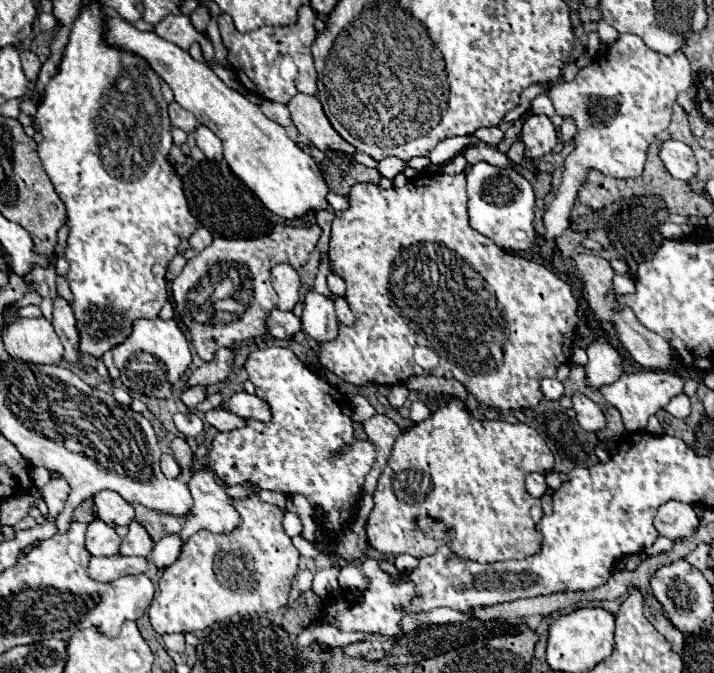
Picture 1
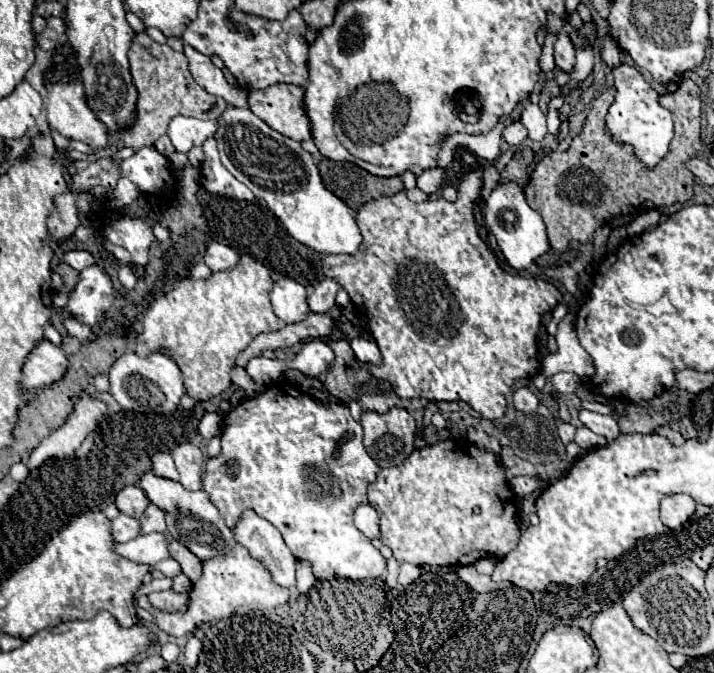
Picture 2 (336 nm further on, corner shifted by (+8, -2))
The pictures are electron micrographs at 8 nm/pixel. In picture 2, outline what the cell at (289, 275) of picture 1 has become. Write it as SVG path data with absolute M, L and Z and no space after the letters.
M280 278L274 284L270 296L276 316L286 324L300 322L310 314L306 302L306 288L292 278Z

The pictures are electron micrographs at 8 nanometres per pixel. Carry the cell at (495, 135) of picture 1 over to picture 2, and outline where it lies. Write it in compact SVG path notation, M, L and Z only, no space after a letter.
M514 122L502 130L502 136L510 146L520 146L528 138L528 130L524 128L522 122Z

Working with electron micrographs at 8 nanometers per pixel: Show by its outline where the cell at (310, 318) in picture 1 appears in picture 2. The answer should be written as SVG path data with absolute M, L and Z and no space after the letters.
M324 340L306 342L304 348L296 354L294 360L288 360L286 368L300 370L306 376L316 378L320 372L328 370L334 364L334 352Z

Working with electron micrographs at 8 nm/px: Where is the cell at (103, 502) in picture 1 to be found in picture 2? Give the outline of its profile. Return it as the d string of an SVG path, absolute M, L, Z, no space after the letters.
M128 486L124 490L118 492L116 496L116 506L122 514L128 514L128 516L142 516L142 512L146 510L146 506L150 504L148 496L144 494L142 488L138 486Z

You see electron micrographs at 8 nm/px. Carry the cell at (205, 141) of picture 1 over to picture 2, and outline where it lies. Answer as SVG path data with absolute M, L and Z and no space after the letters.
M174 116L168 124L168 138L178 152L188 152L192 146L202 146L202 142L216 134L218 120L198 120L190 116Z

